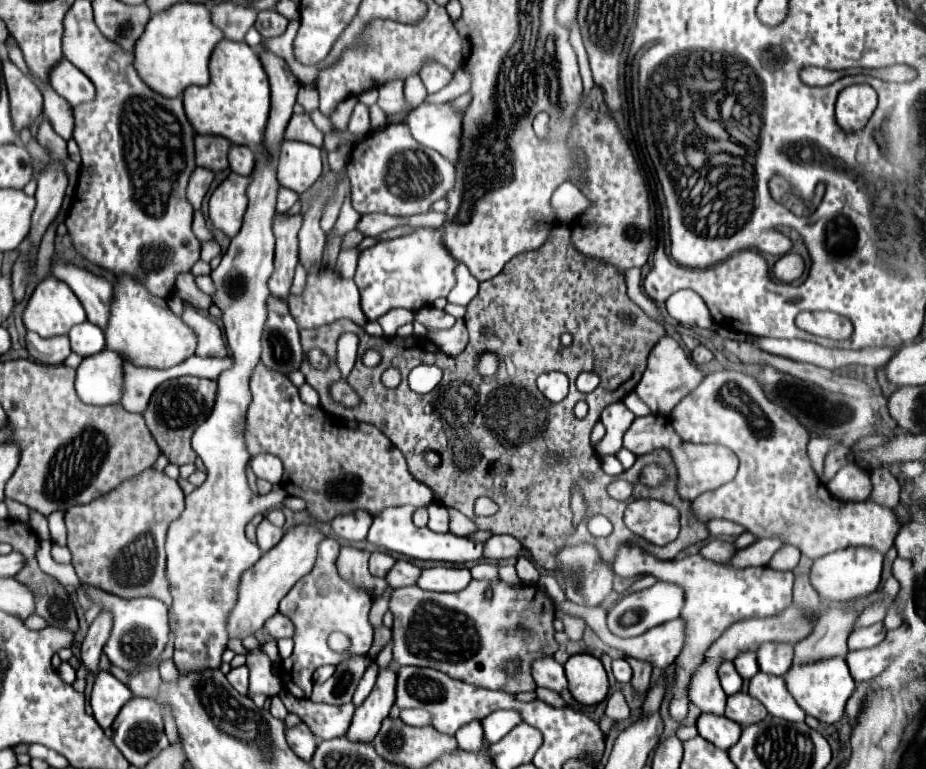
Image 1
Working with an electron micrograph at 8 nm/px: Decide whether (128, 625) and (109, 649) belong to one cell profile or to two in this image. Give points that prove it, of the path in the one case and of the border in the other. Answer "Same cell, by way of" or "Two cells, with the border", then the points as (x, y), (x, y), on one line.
Same cell, by way of (113, 641)

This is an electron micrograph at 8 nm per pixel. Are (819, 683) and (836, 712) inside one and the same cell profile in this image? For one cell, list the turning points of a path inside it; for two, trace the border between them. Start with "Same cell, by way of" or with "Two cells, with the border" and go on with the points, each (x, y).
Same cell, by way of (828, 696)

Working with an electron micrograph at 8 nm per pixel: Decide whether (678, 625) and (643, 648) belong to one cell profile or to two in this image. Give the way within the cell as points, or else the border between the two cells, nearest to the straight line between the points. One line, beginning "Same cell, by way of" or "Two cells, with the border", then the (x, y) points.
Same cell, by way of (660, 637)

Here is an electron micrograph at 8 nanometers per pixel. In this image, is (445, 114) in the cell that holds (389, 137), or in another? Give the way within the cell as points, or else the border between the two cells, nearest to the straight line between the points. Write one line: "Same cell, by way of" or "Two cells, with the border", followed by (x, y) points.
Two cells, with the border (407, 129), (409, 129), (409, 133), (414, 137), (414, 140), (419, 142), (419, 145), (434, 149), (444, 158), (454, 163)

